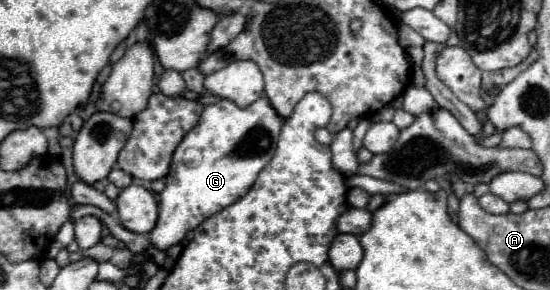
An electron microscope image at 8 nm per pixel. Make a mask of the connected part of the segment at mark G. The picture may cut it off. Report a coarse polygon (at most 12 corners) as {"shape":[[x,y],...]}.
{"shape":[[267,98],[205,106],[173,152],[157,250],[231,206],[273,158]]}

